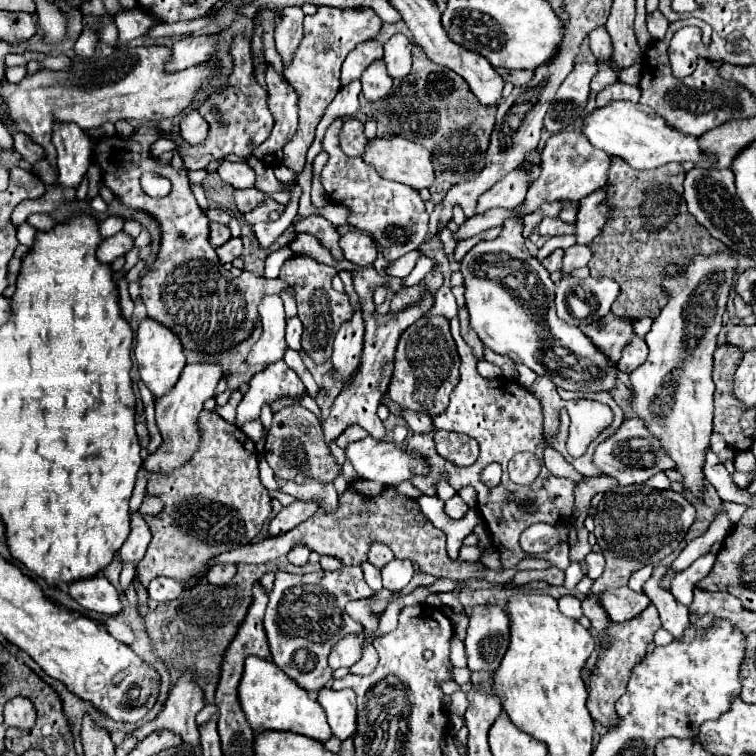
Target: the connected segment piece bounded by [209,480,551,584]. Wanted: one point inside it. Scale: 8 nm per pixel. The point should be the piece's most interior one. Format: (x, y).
(368, 511)

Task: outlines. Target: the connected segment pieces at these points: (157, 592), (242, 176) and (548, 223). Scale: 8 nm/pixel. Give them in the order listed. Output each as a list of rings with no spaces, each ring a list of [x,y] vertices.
[[[153,578],[153,582],[149,582],[147,590],[149,590],[151,600],[169,602],[183,592],[183,586],[181,586],[181,582],[171,580],[171,578]]]
[[[223,160],[223,164],[219,164],[217,172],[223,182],[227,182],[235,188],[253,188],[253,184],[255,184],[255,170],[245,160],[237,162],[237,164]]]
[[[543,218],[541,224],[535,226],[535,234],[547,234],[547,236],[557,236],[557,234],[573,234],[573,224],[565,224],[559,218]]]

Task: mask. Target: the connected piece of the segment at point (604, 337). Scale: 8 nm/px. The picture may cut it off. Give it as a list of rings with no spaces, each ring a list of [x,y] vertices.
[[[609,312],[605,318],[601,318],[597,322],[591,322],[591,324],[585,324],[583,326],[583,334],[615,366],[617,360],[619,360],[619,356],[621,356],[623,346],[631,340],[633,326],[631,326],[631,320],[617,318],[613,312]]]

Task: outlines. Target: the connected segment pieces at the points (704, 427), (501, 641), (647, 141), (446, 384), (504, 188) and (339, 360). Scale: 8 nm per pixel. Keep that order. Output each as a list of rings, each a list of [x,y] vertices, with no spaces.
[[[721,252],[713,256],[695,256],[691,266],[687,270],[669,266],[665,270],[665,290],[671,294],[667,306],[661,310],[661,314],[653,320],[651,330],[645,336],[645,342],[649,346],[647,360],[637,366],[631,374],[631,388],[633,394],[629,398],[631,412],[645,422],[645,428],[665,446],[665,452],[675,462],[675,470],[681,474],[681,484],[685,494],[691,494],[695,498],[703,498],[705,494],[705,474],[703,474],[703,462],[705,454],[711,448],[711,434],[713,434],[713,382],[711,382],[711,368],[713,368],[713,352],[717,348],[717,334],[721,330],[721,316],[727,306],[729,292],[733,288],[733,276],[735,276],[737,260],[731,256],[731,252]]]
[[[477,606],[471,614],[465,638],[469,670],[495,672],[509,646],[509,618],[499,606]]]
[[[613,100],[607,106],[593,108],[589,114],[581,118],[581,132],[595,148],[607,152],[609,156],[623,158],[637,170],[659,168],[669,162],[685,162],[685,160],[701,168],[709,168],[709,162],[697,144],[697,136],[689,136],[669,128],[663,122],[663,118],[653,112],[653,108],[643,106],[639,102]]]
[[[421,316],[399,338],[395,352],[395,370],[389,384],[389,396],[405,410],[417,410],[429,416],[445,412],[449,394],[459,382],[459,354],[449,332],[449,320],[441,316]]]
[[[519,166],[511,170],[501,182],[495,182],[493,188],[489,188],[485,194],[481,194],[479,204],[477,204],[477,214],[487,212],[489,208],[515,208],[525,200],[525,192],[531,186],[531,176],[529,168]]]
[[[355,310],[353,318],[341,324],[335,344],[333,344],[333,368],[337,370],[337,378],[349,380],[361,362],[363,350],[363,310]]]

